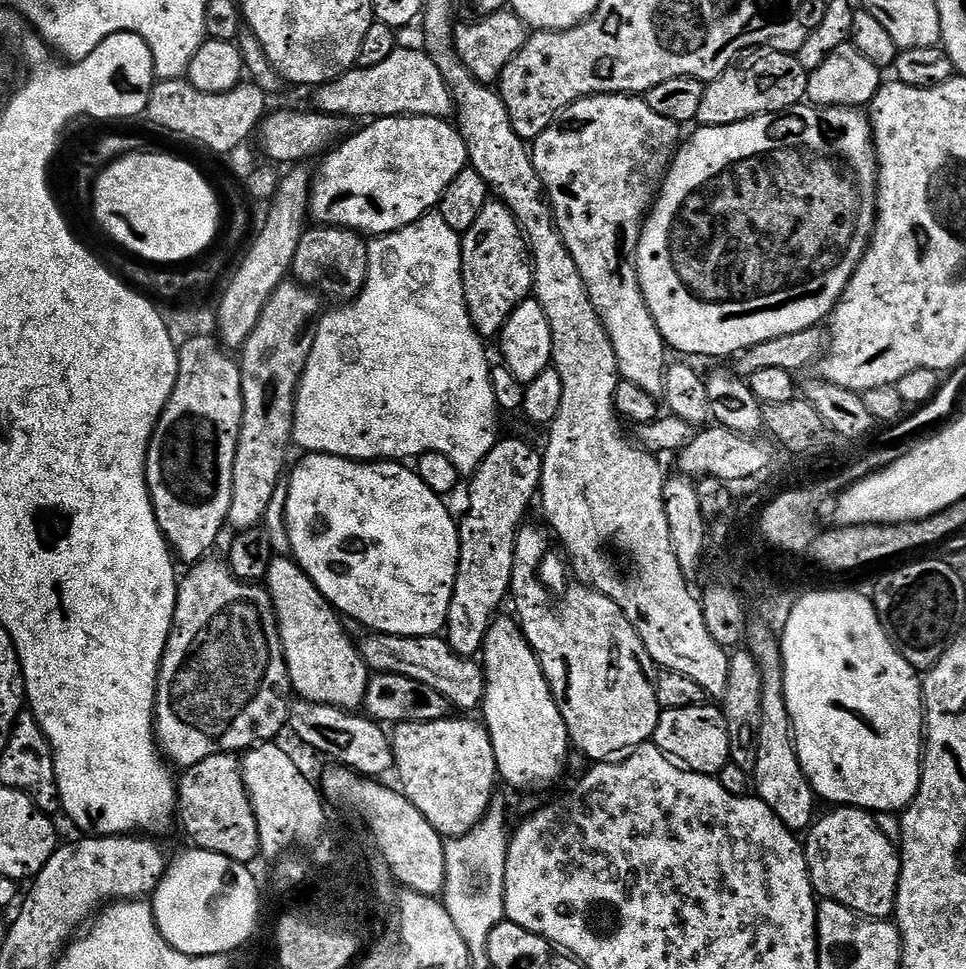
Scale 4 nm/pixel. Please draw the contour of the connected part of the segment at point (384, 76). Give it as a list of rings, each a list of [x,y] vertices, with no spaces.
[[[396,48],[385,60],[369,68],[357,66],[344,76],[323,85],[325,113],[347,118],[347,116],[438,116],[451,117],[458,105],[448,82],[434,66],[428,53],[416,48]]]

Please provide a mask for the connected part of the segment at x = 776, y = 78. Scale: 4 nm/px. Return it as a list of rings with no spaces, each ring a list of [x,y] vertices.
[[[768,50],[765,56],[760,56],[747,68],[744,62],[737,63],[727,68],[717,80],[711,81],[705,87],[702,94],[702,107],[695,118],[697,125],[713,128],[714,126],[726,126],[737,124],[743,120],[749,120],[755,116],[769,116],[771,112],[784,112],[787,108],[794,108],[801,103],[808,94],[808,71],[802,66],[799,55],[784,50]]]

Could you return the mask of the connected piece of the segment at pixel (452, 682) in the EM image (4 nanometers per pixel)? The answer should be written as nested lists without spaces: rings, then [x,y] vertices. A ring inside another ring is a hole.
[[[368,634],[364,644],[359,645],[364,663],[373,673],[402,674],[414,678],[414,682],[426,682],[442,694],[449,705],[460,708],[479,709],[484,702],[484,691],[487,682],[484,680],[484,669],[475,659],[461,656],[453,650],[447,639],[435,636],[385,636]]]

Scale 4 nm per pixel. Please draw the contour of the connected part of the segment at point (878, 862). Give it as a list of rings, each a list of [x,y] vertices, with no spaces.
[[[837,807],[829,816],[813,823],[806,839],[808,873],[812,876],[812,886],[817,897],[837,900],[851,912],[859,912],[869,918],[888,918],[896,906],[896,891],[900,885],[900,853],[897,845],[880,829],[873,813],[863,808]]]

